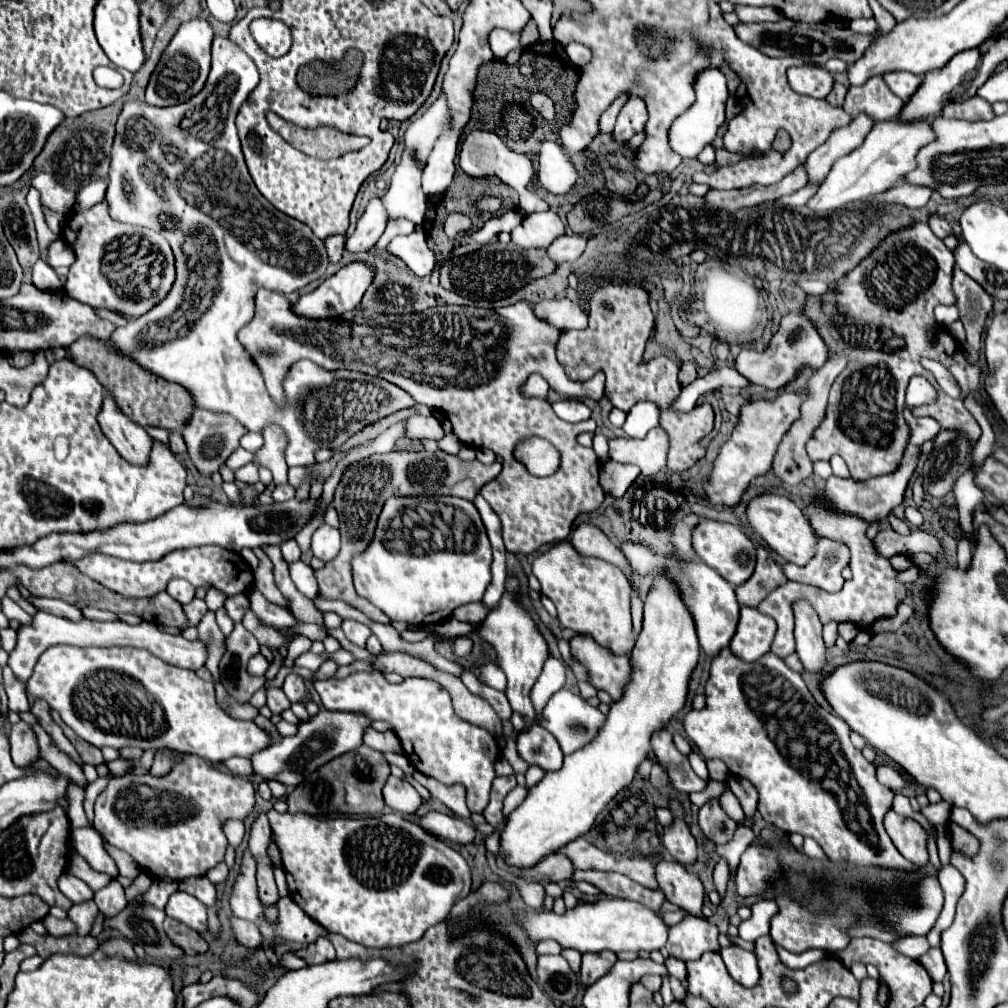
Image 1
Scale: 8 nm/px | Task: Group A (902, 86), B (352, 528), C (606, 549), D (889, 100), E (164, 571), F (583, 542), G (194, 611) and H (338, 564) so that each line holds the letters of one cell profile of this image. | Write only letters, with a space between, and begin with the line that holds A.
A
B H
C F
D
E
G

